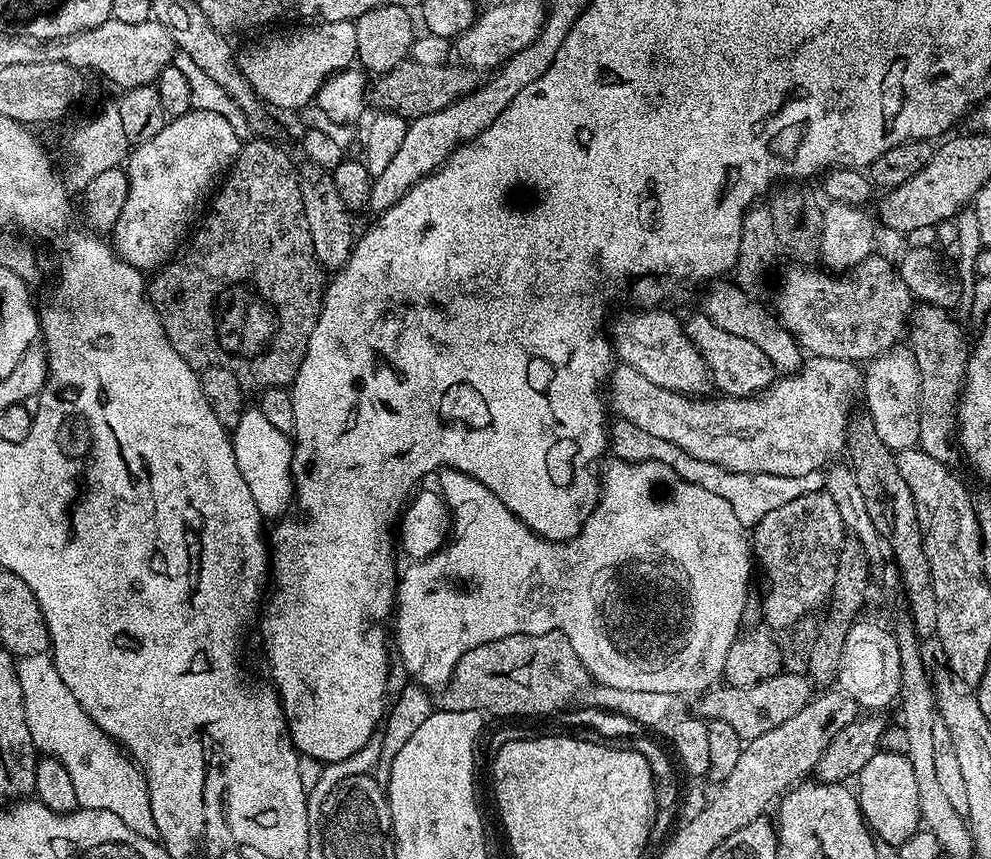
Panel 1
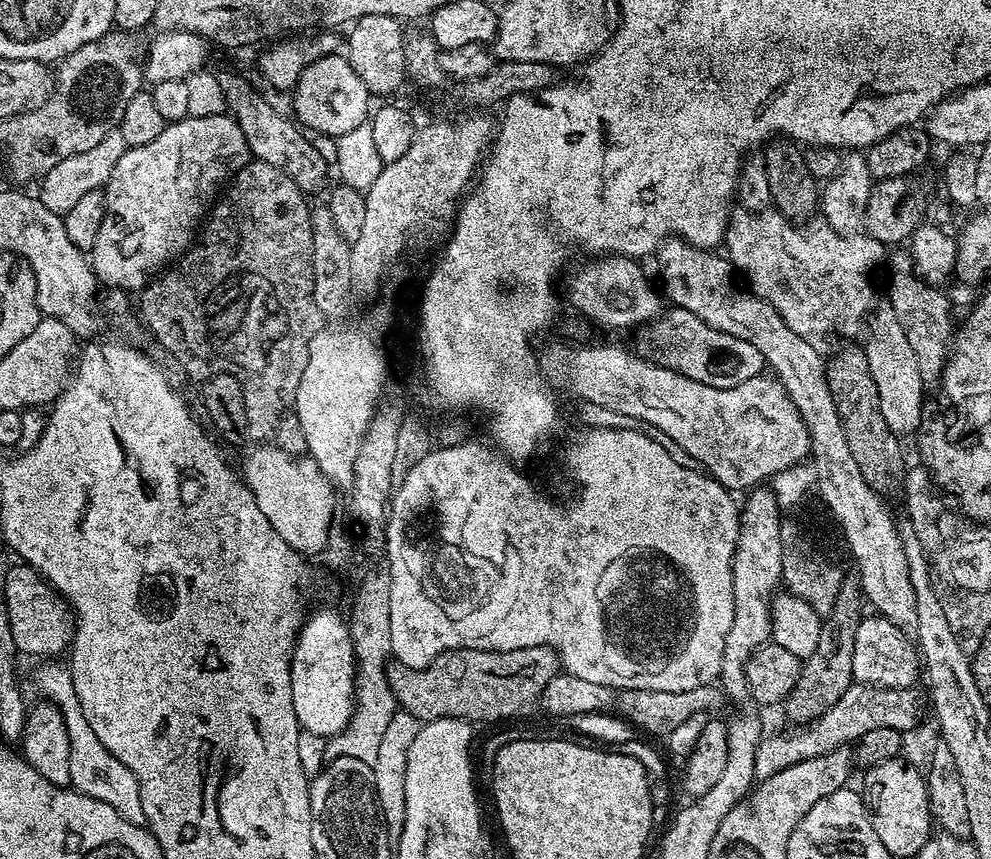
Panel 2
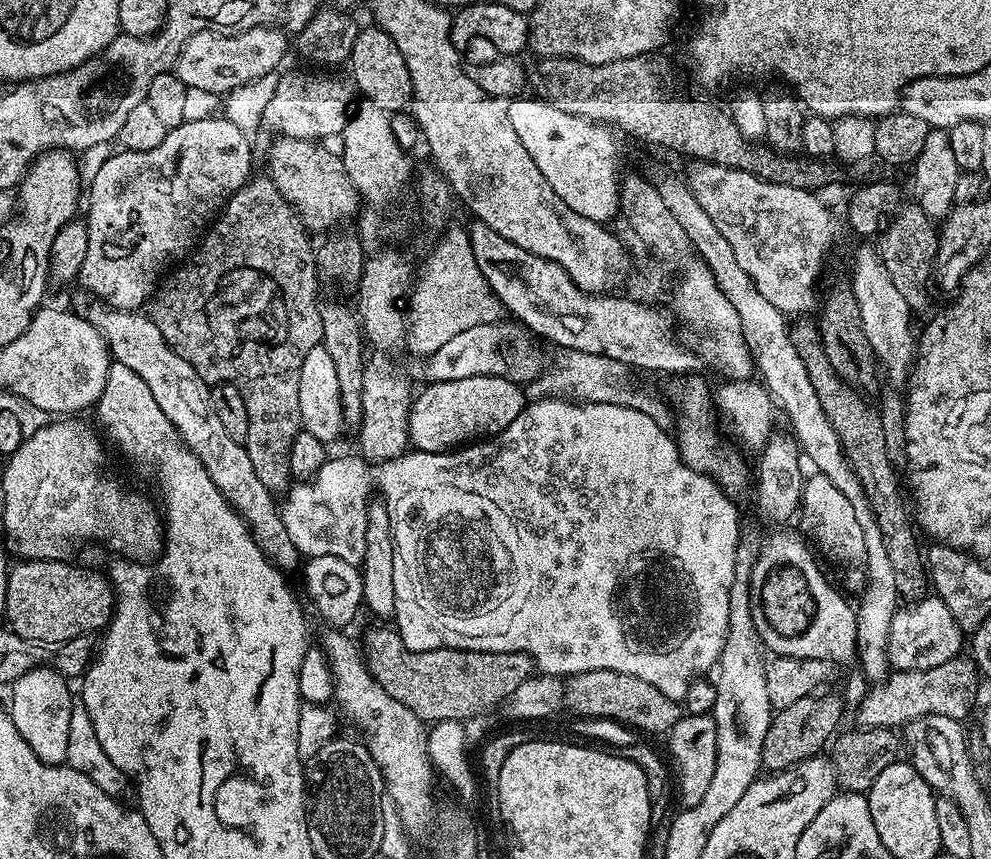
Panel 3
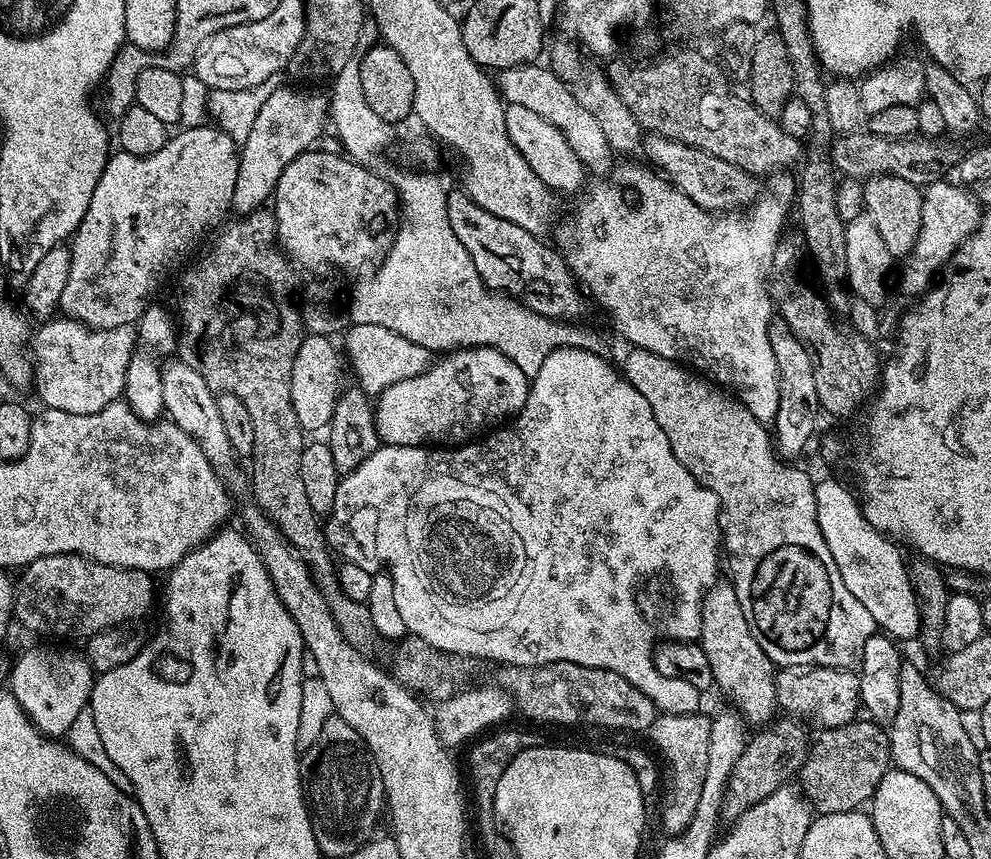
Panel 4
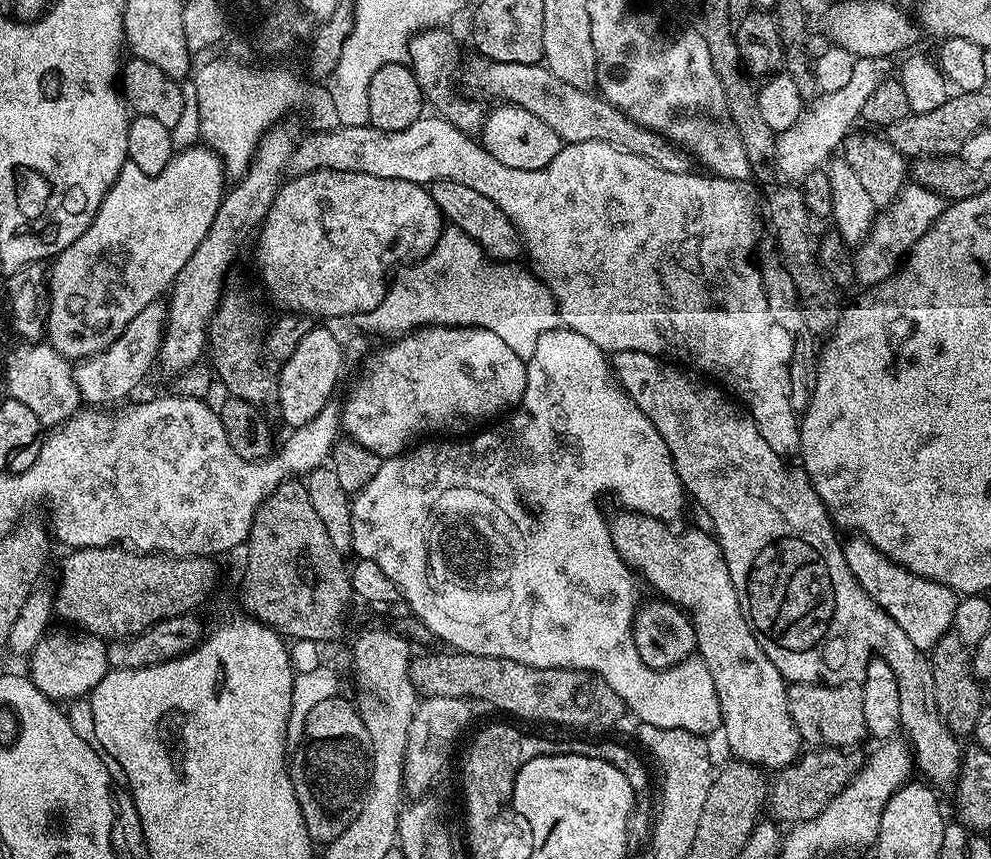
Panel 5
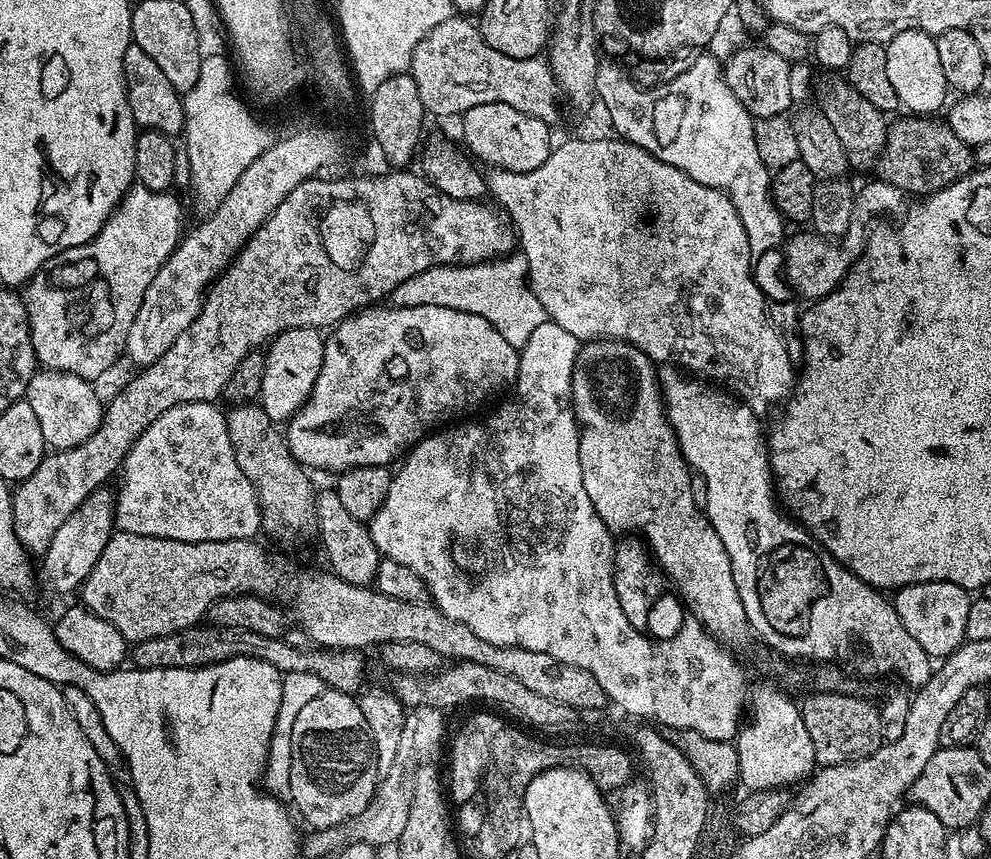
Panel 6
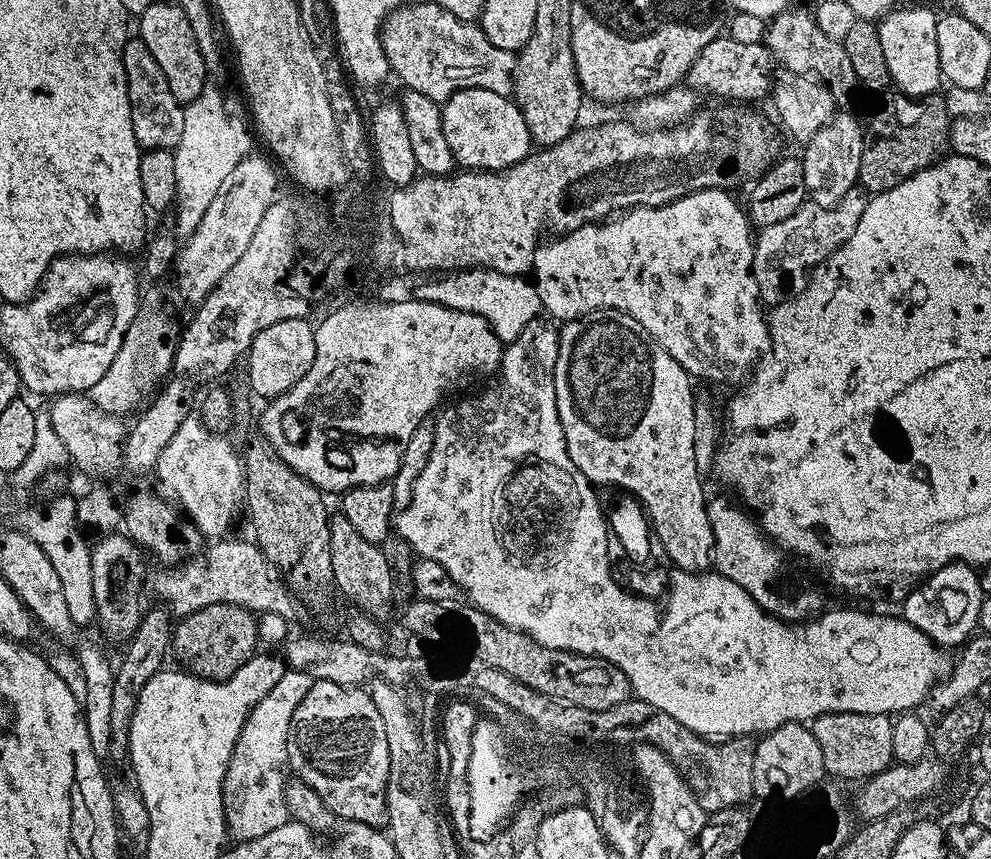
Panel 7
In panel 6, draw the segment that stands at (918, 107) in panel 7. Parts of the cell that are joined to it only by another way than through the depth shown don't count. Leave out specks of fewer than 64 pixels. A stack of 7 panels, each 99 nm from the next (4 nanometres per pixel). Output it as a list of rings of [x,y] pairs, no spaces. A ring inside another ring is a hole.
[[[904,114],[901,120],[892,120],[888,126],[888,137],[880,157],[876,159],[874,172],[879,179],[890,182],[890,186],[900,189],[905,194],[917,192],[917,197],[927,197],[930,192],[942,192],[946,186],[957,183],[969,175],[974,168],[974,152],[954,134],[947,119],[933,118],[928,114]]]

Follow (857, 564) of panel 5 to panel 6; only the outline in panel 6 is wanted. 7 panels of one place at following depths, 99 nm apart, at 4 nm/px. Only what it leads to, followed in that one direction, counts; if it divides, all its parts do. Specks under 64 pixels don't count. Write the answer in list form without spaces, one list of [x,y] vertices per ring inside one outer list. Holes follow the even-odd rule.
[[[944,581],[907,584],[895,593],[892,601],[906,632],[926,650],[928,656],[943,658],[963,644],[972,596],[959,584]]]

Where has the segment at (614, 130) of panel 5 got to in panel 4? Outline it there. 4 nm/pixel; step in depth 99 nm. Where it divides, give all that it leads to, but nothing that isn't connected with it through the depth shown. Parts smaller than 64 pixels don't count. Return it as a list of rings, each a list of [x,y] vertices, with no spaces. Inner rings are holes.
[[[648,134],[643,137],[642,152],[648,155],[647,163],[663,174],[669,184],[708,212],[724,214],[729,210],[740,210],[757,197],[757,177],[749,176],[738,166],[730,166],[730,162],[722,162],[722,158],[714,158],[714,154],[706,154],[706,150],[686,146],[686,142]]]

